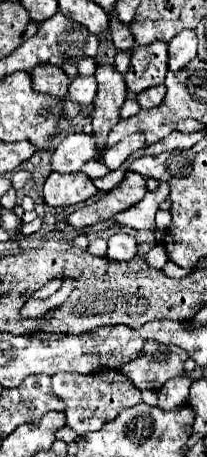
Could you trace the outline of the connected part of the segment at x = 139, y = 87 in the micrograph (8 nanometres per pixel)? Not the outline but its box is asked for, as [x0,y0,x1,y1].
[125,41,167,93]

